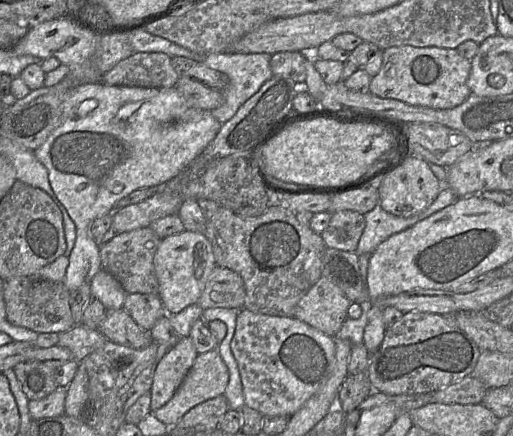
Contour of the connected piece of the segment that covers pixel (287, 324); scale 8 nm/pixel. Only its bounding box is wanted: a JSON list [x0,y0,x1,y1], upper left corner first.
[230,308,335,418]

